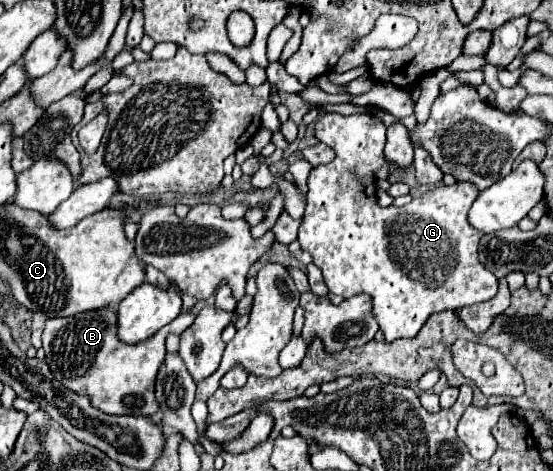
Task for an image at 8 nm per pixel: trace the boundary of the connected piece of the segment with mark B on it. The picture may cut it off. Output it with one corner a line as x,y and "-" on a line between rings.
104,307
102,311
86,311
82,315
74,315
74,317
66,317
66,319
48,319
44,333
42,333
42,343
44,343
44,351
46,351
46,361
50,365
52,375
70,391
74,391
76,395
88,397
92,407
98,407
100,411
108,413
108,415
144,415
144,417
152,417
158,411
158,403
154,399
154,379
158,373
158,367
162,365
162,359
166,355
166,335
168,333
182,333
186,331
192,323
194,323
194,315
178,315
172,323
168,323
166,327
162,327
162,331
158,331
158,335
146,339
146,343
136,343
136,345
126,345
126,343
118,343
118,335
114,335
116,331
116,323
114,323
114,315
116,311
110,307

